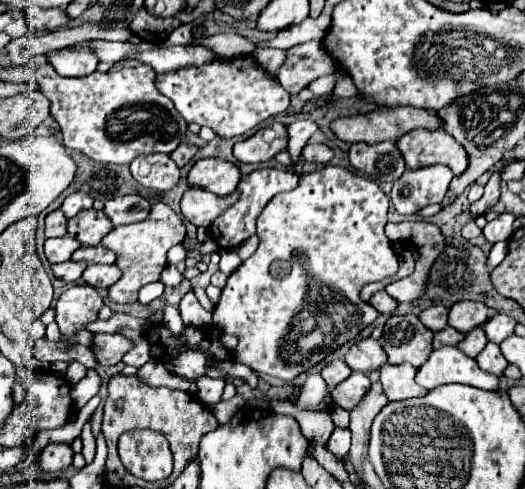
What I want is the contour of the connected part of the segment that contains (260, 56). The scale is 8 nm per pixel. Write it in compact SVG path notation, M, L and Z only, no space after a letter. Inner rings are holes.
M264 48L264 50L256 50L254 52L254 58L256 62L268 70L268 74L276 76L276 70L280 70L280 66L284 64L284 58L288 56L288 50L270 50L270 48Z

